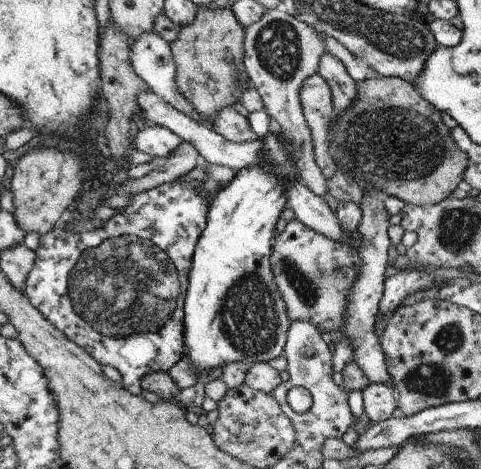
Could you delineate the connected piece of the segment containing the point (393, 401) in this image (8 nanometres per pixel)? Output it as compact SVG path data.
M392 380L385 384L370 382L362 390L364 411L362 419L370 423L378 423L393 417L397 406L397 390Z

